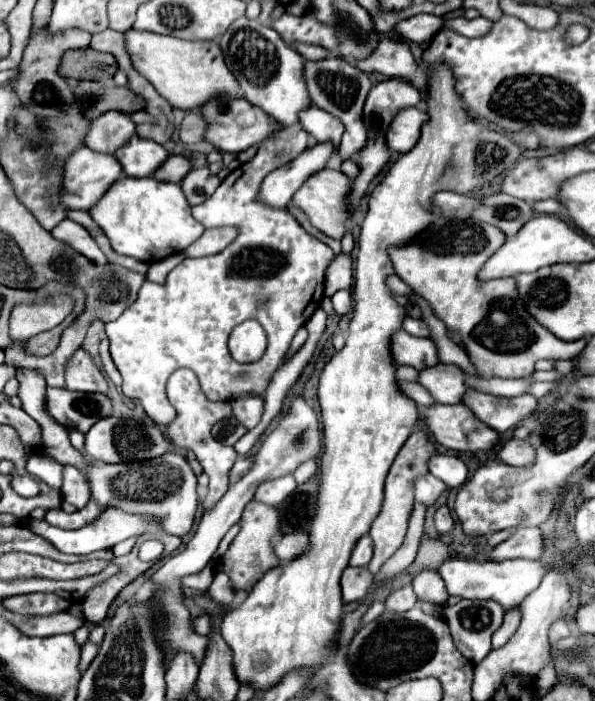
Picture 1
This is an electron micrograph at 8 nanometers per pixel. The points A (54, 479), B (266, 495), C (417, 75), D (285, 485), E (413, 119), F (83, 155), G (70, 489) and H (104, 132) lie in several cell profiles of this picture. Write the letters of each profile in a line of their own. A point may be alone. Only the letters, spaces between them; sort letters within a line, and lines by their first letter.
A
B D
C
E
F
G
H

